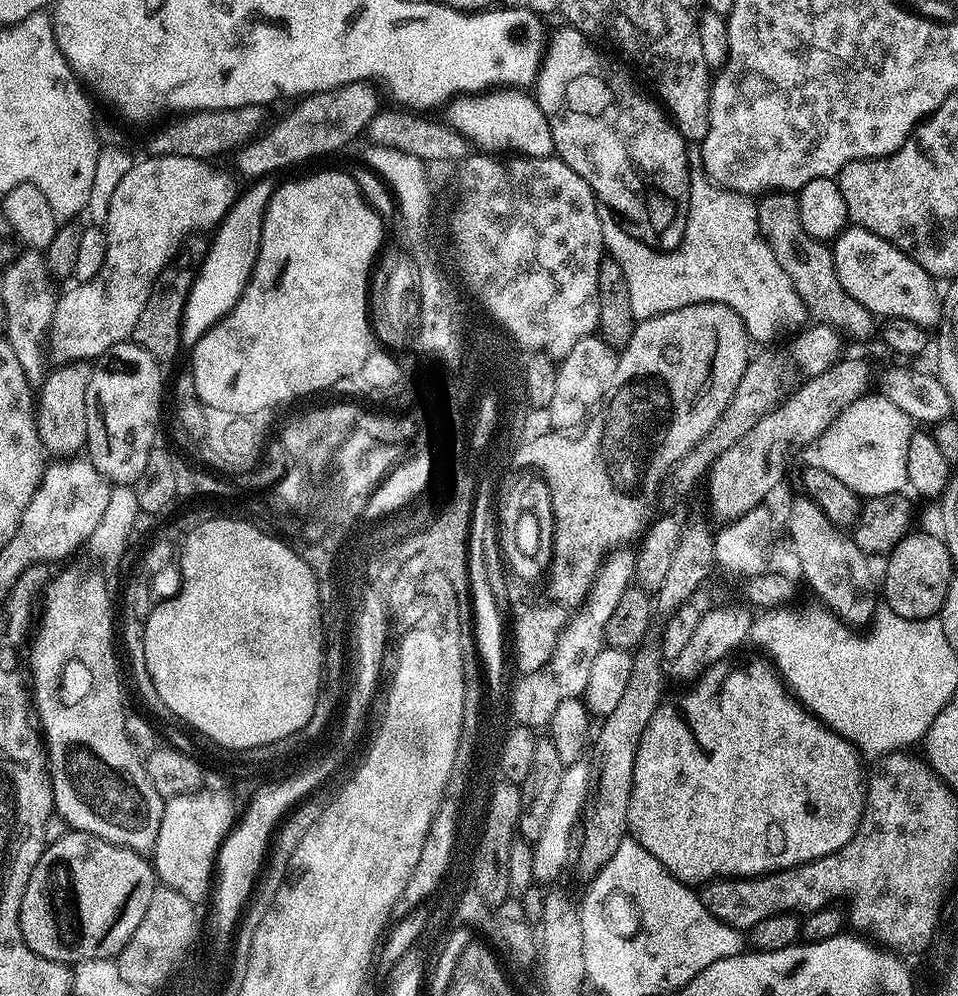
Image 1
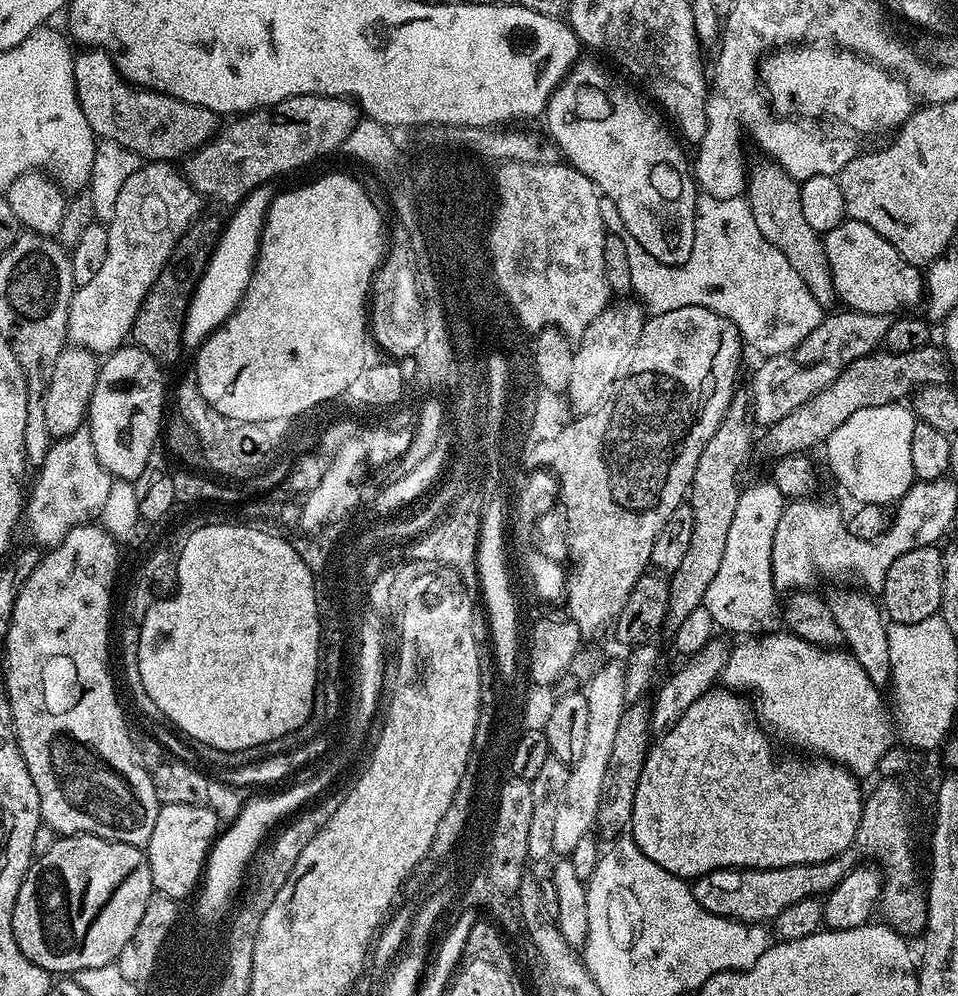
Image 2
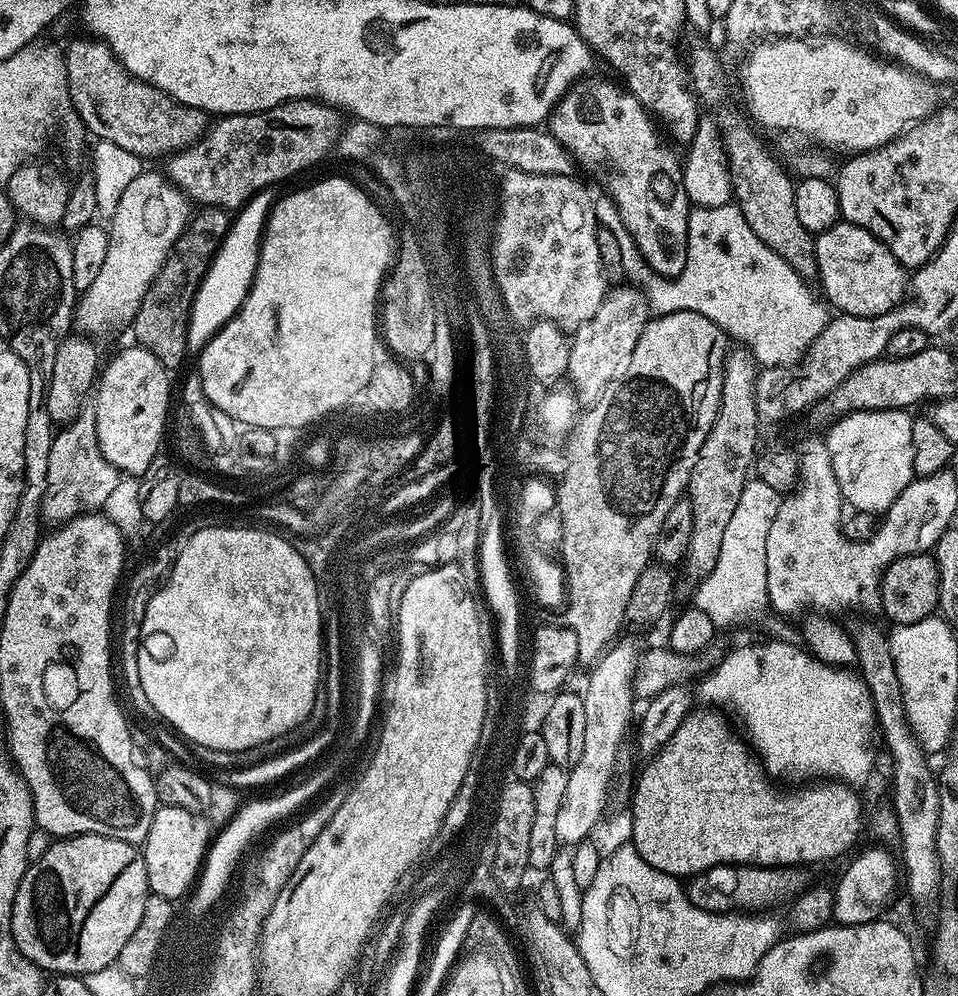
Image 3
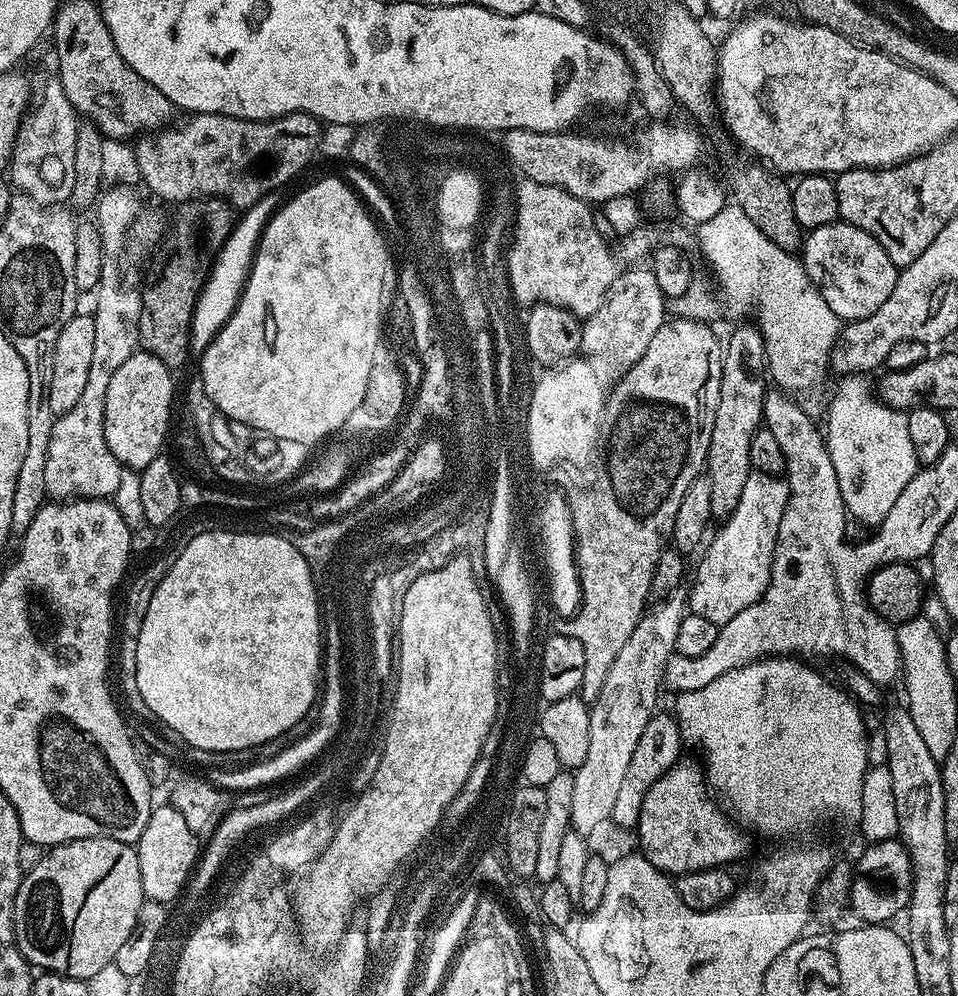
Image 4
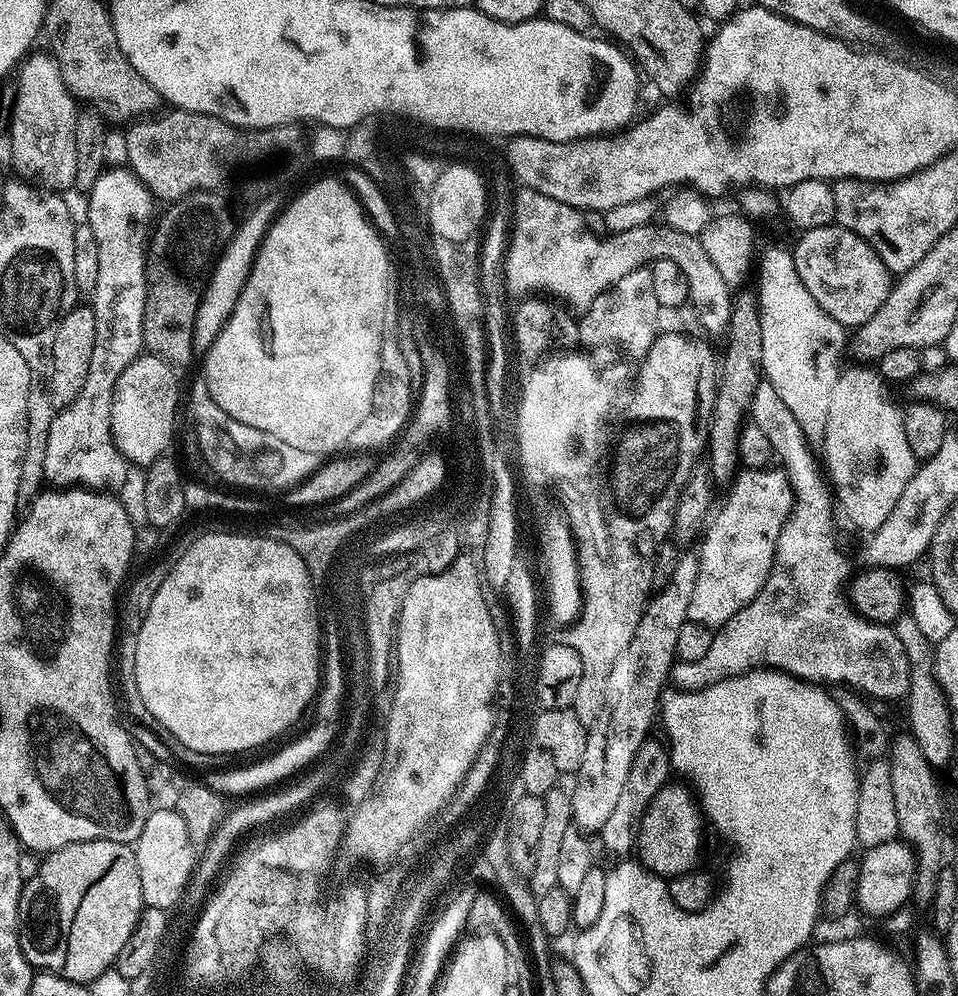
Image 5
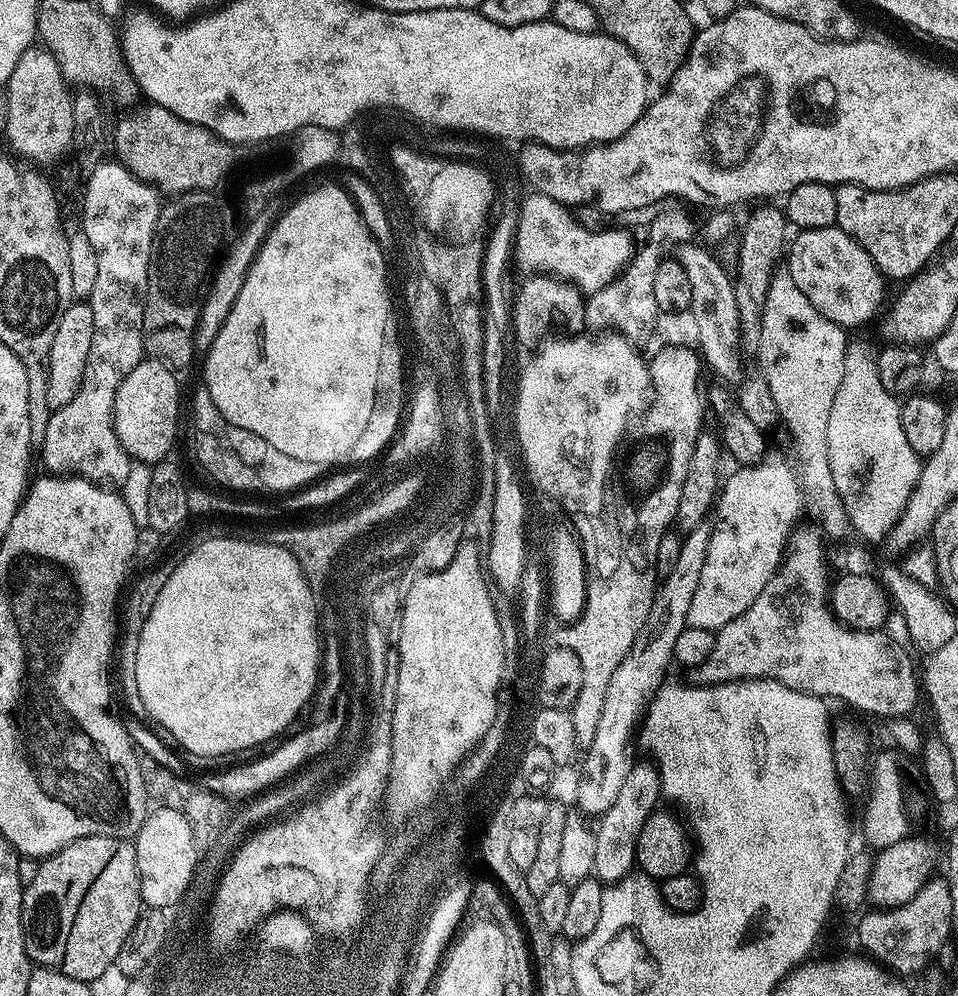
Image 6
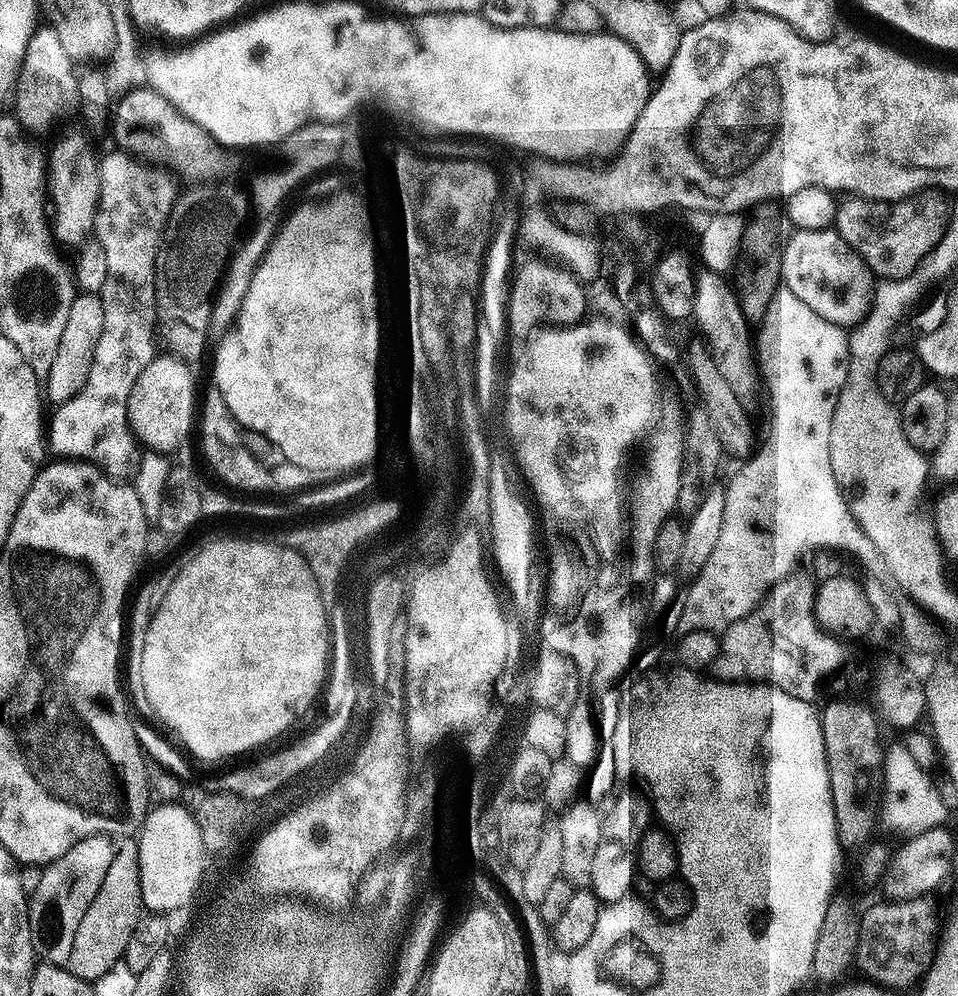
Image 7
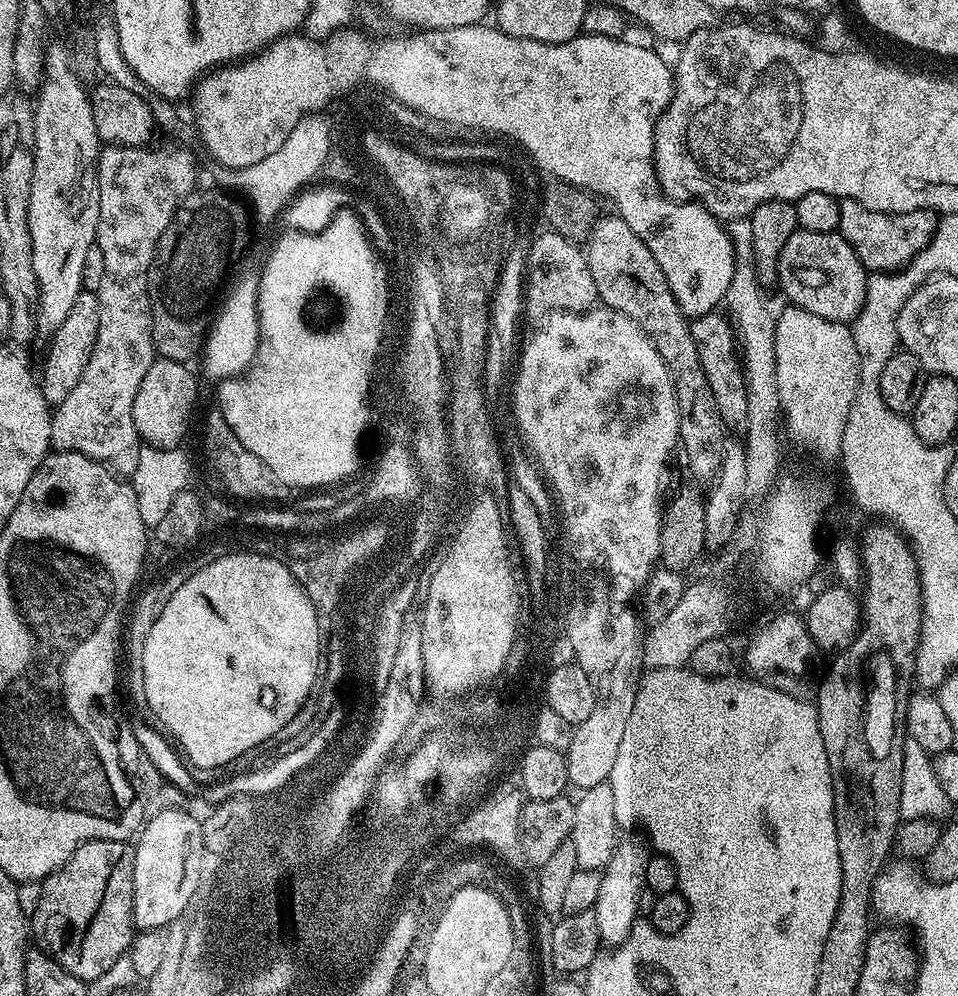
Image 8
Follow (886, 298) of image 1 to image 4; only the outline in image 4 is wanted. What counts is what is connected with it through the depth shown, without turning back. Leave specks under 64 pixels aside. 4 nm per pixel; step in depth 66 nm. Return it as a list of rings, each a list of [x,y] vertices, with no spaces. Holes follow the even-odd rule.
[[[837,222],[811,229],[802,240],[802,263],[806,274],[812,279],[812,285],[822,294],[822,298],[826,298],[826,306],[830,306],[841,321],[870,318],[870,314],[874,314],[874,310],[878,310],[878,306],[894,294],[898,265],[890,262],[890,256],[882,250],[882,246],[878,246],[875,238],[853,224]]]

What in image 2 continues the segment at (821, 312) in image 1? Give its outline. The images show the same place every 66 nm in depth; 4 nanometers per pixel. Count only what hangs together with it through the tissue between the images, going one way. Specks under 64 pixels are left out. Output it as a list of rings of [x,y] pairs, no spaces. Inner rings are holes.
[[[763,163],[756,164],[753,168],[751,165],[746,176],[746,199],[750,214],[754,216],[754,226],[762,230],[762,238],[766,238],[770,246],[786,254],[786,262],[790,262],[790,266],[798,270],[798,278],[806,282],[806,290],[810,290],[810,294],[821,306],[835,305],[836,291],[832,289],[830,268],[824,254],[824,242],[821,233],[815,232],[802,215],[800,184],[794,177],[786,175],[779,164]]]

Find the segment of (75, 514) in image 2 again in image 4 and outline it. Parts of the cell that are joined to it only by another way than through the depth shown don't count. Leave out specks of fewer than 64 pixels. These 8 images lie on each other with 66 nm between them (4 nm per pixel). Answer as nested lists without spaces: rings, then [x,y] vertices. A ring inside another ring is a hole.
[[[108,186],[101,191],[99,199],[94,205],[94,223],[98,234],[102,234],[102,248],[107,254],[104,257],[102,266],[102,278],[100,286],[94,293],[96,299],[96,309],[94,309],[94,354],[90,361],[90,379],[82,389],[82,394],[74,406],[66,414],[56,417],[54,430],[50,434],[50,450],[46,454],[46,490],[48,496],[56,502],[67,502],[70,500],[103,500],[115,497],[118,490],[118,482],[122,465],[118,458],[110,450],[106,442],[106,426],[104,425],[104,415],[106,414],[106,392],[110,390],[110,378],[114,378],[114,372],[118,366],[126,362],[138,351],[140,343],[140,315],[142,314],[141,289],[134,281],[128,280],[124,273],[124,264],[120,261],[120,255],[124,252],[124,247],[128,244],[128,231],[132,228],[132,223],[140,216],[140,200],[136,197],[137,189],[132,186]]]

